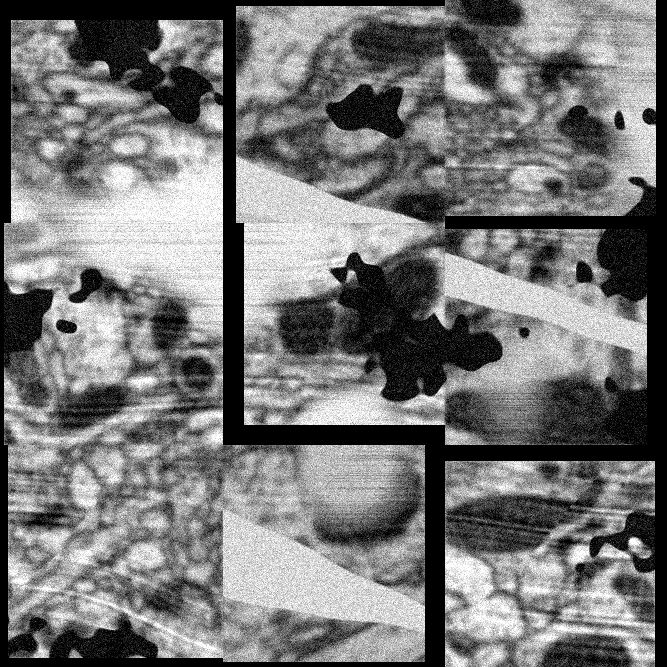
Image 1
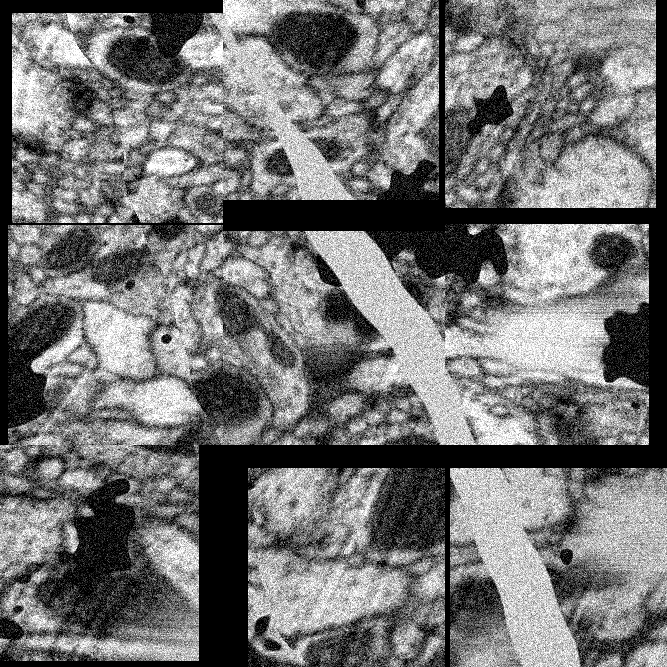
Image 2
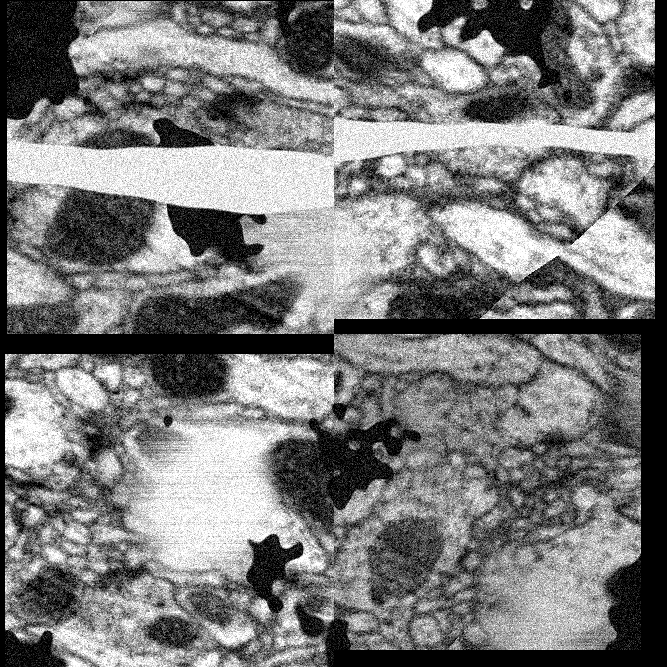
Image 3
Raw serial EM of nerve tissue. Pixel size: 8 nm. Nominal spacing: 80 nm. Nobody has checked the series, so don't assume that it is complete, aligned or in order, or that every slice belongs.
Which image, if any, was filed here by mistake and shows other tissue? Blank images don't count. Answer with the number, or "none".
none

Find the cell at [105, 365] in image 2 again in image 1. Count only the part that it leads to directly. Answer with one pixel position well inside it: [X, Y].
[475, 580]

